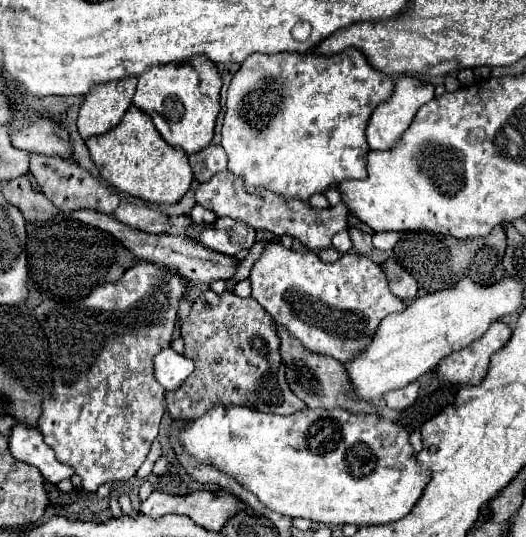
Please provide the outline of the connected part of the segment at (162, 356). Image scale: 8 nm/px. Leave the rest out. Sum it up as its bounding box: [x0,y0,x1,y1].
[154,347,194,391]

